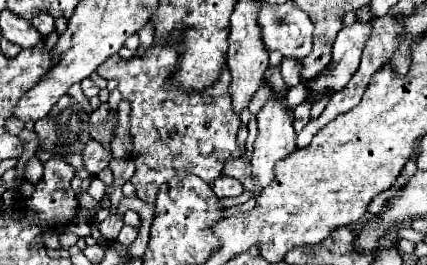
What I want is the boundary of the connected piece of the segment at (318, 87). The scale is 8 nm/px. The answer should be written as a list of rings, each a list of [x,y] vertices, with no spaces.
[[[358,20],[352,26],[344,26],[338,32],[334,48],[332,48],[330,66],[306,84],[306,90],[308,90],[306,102],[312,104],[320,96],[340,92],[348,86],[350,78],[356,74],[360,66],[360,56],[370,32],[372,32],[372,24],[358,22]]]

